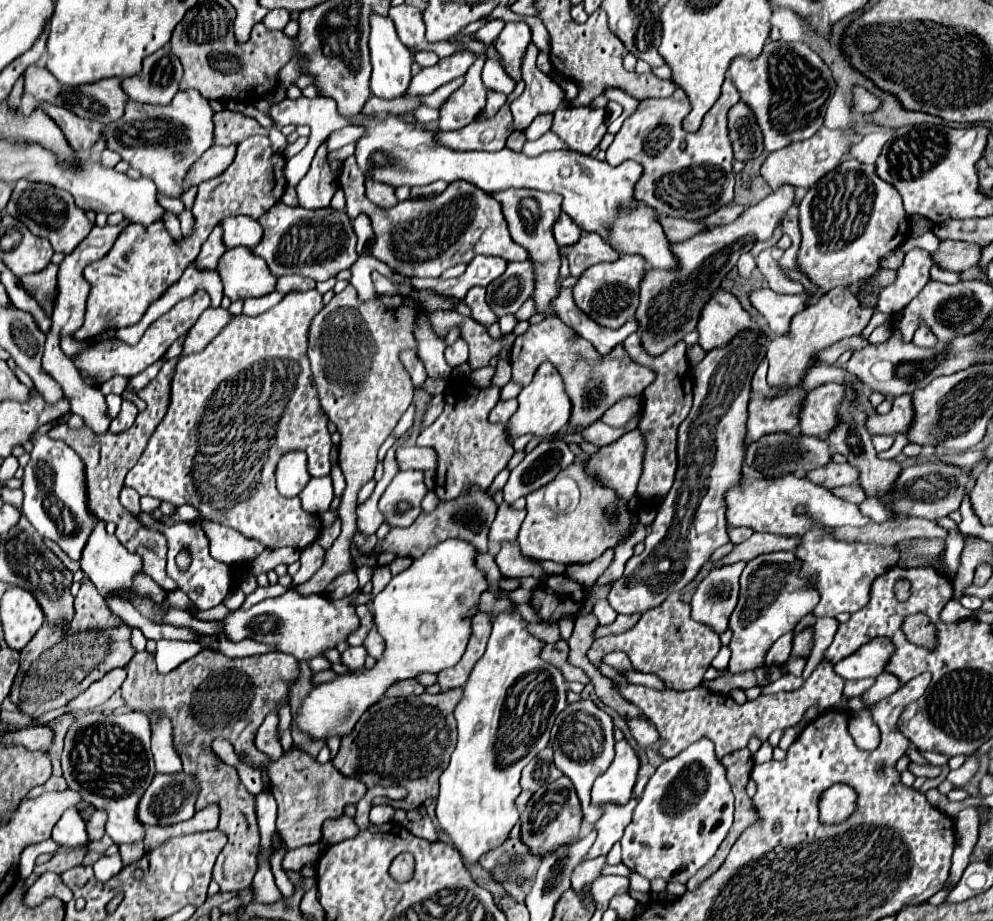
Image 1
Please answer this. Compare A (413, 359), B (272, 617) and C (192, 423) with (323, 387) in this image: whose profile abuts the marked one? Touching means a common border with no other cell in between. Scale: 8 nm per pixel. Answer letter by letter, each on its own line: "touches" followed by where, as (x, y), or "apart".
A: touches (403, 365)
B: touches (307, 595)
C: touches (310, 367)

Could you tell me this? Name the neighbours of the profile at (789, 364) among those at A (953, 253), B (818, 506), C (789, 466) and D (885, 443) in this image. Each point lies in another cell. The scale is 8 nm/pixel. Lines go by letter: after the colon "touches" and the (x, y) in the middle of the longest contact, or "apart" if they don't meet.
A: apart
B: apart
C: apart
D: apart

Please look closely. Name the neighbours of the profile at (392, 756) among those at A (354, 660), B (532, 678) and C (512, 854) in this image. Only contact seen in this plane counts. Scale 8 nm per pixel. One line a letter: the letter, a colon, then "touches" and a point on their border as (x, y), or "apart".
A: apart
B: touches (455, 744)
C: apart

